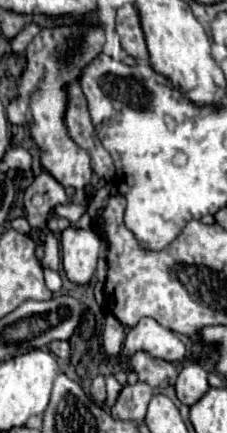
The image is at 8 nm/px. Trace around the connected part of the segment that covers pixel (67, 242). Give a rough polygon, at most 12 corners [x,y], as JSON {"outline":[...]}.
{"outline":[[92,230],[62,232],[62,268],[70,282],[88,284],[102,240]]}

